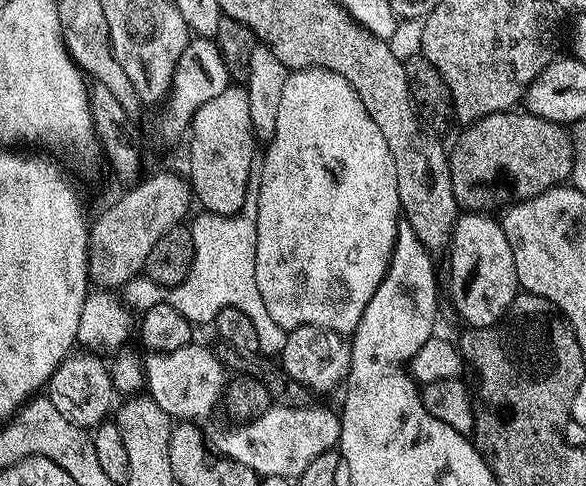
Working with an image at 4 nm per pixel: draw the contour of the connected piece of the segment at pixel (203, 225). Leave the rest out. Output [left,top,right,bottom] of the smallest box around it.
[160,163,287,358]

